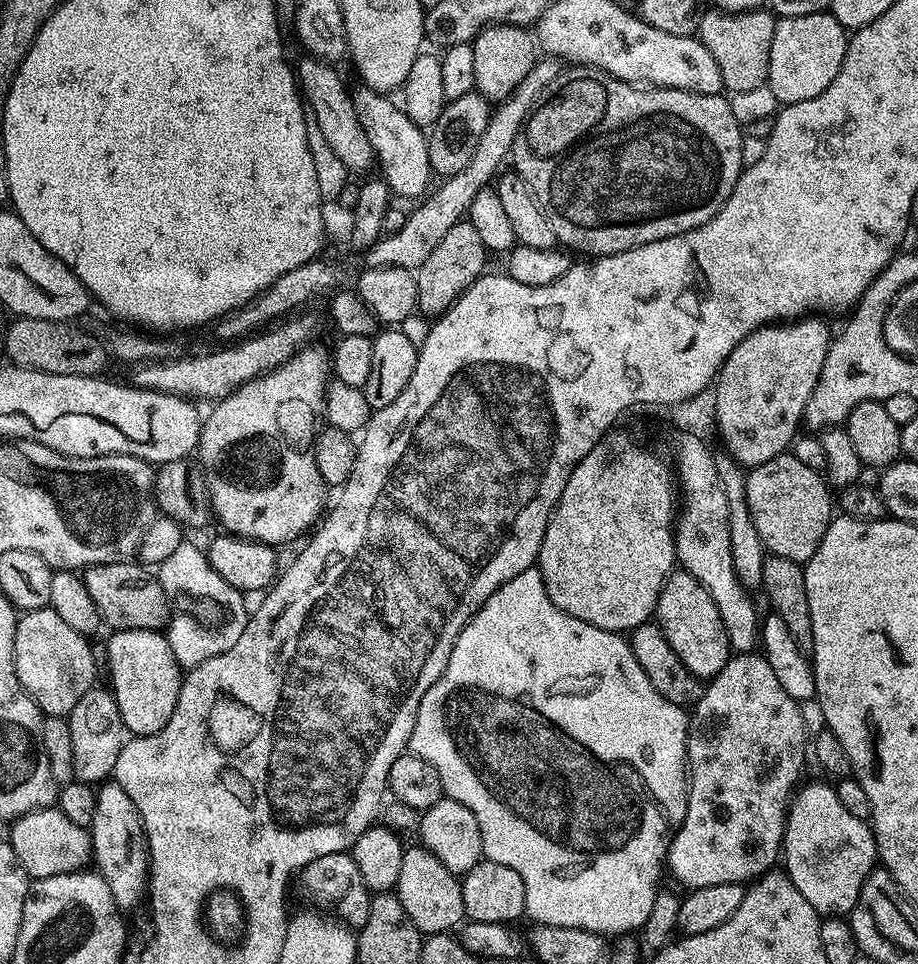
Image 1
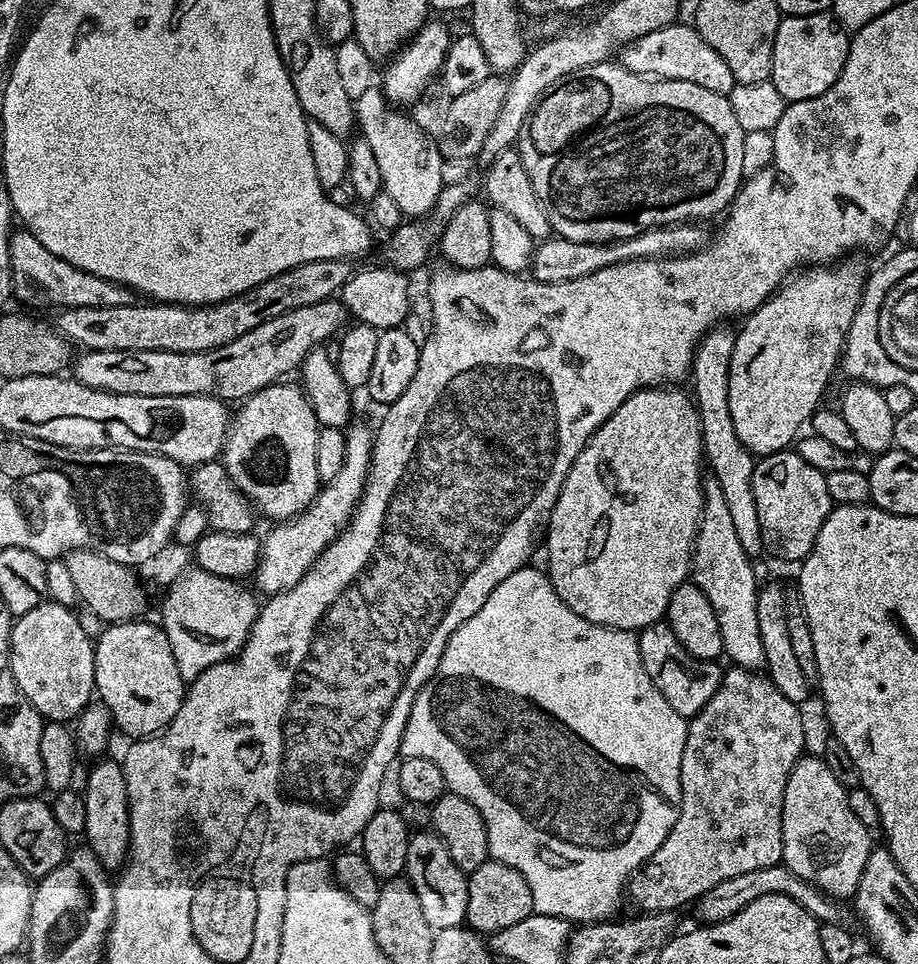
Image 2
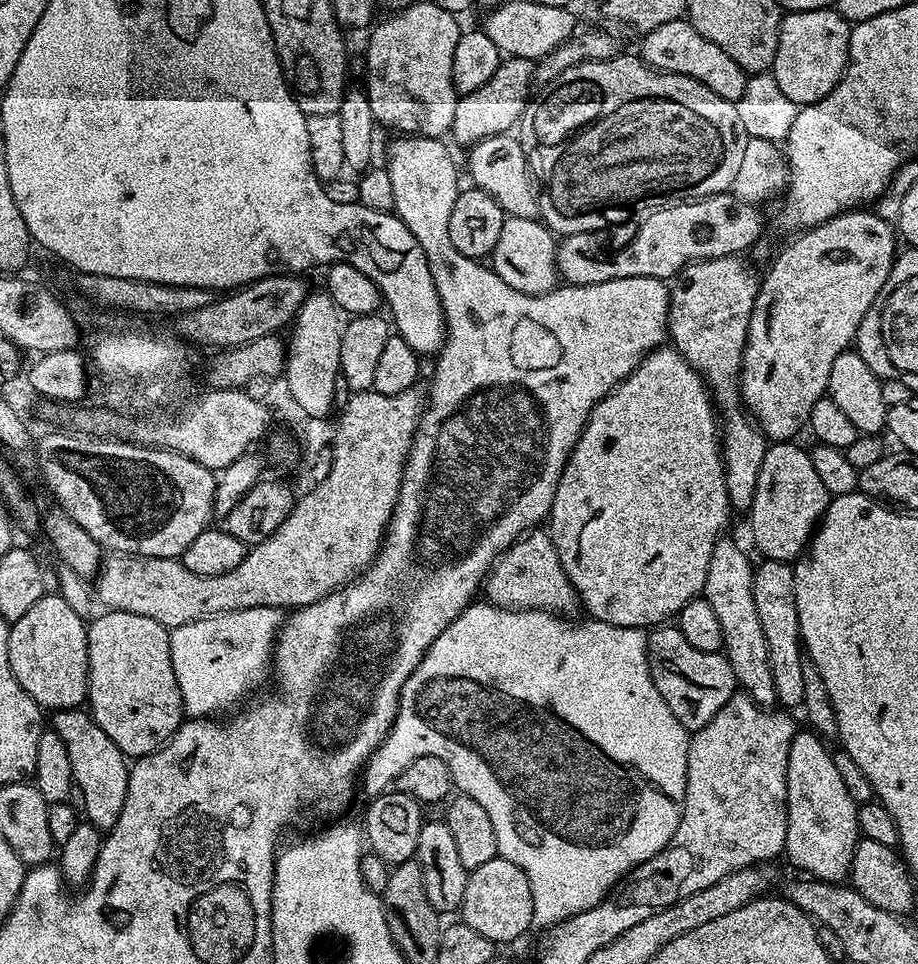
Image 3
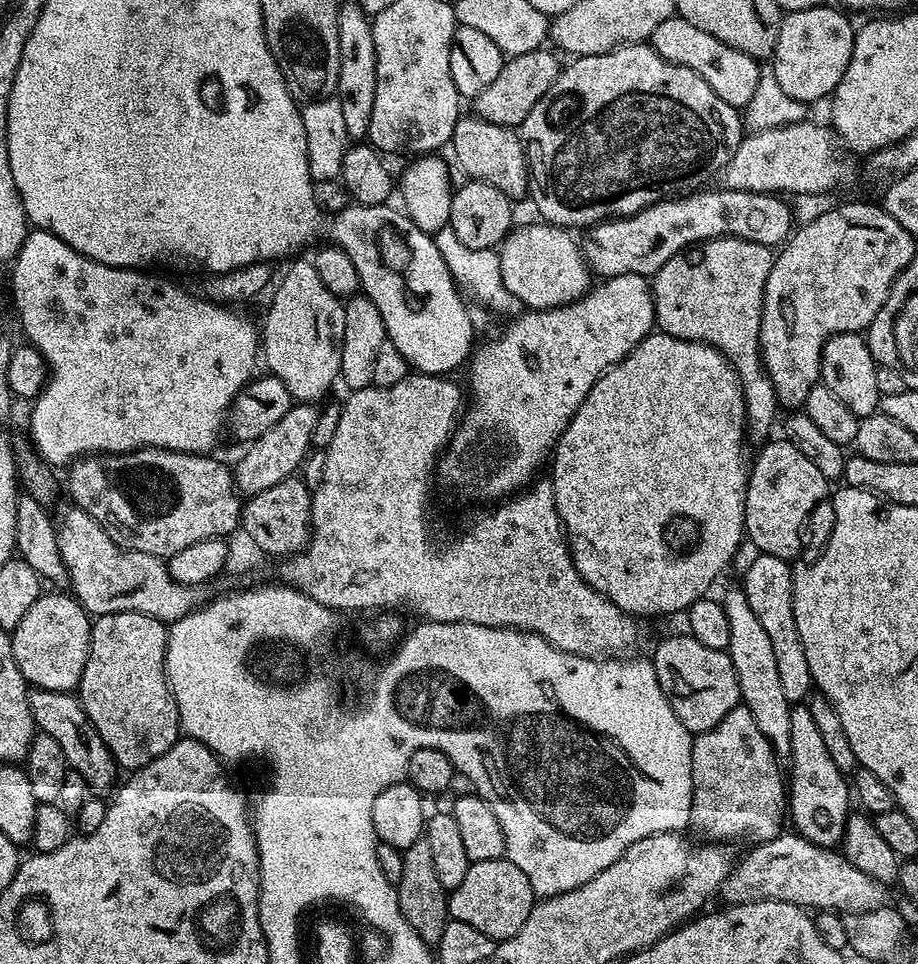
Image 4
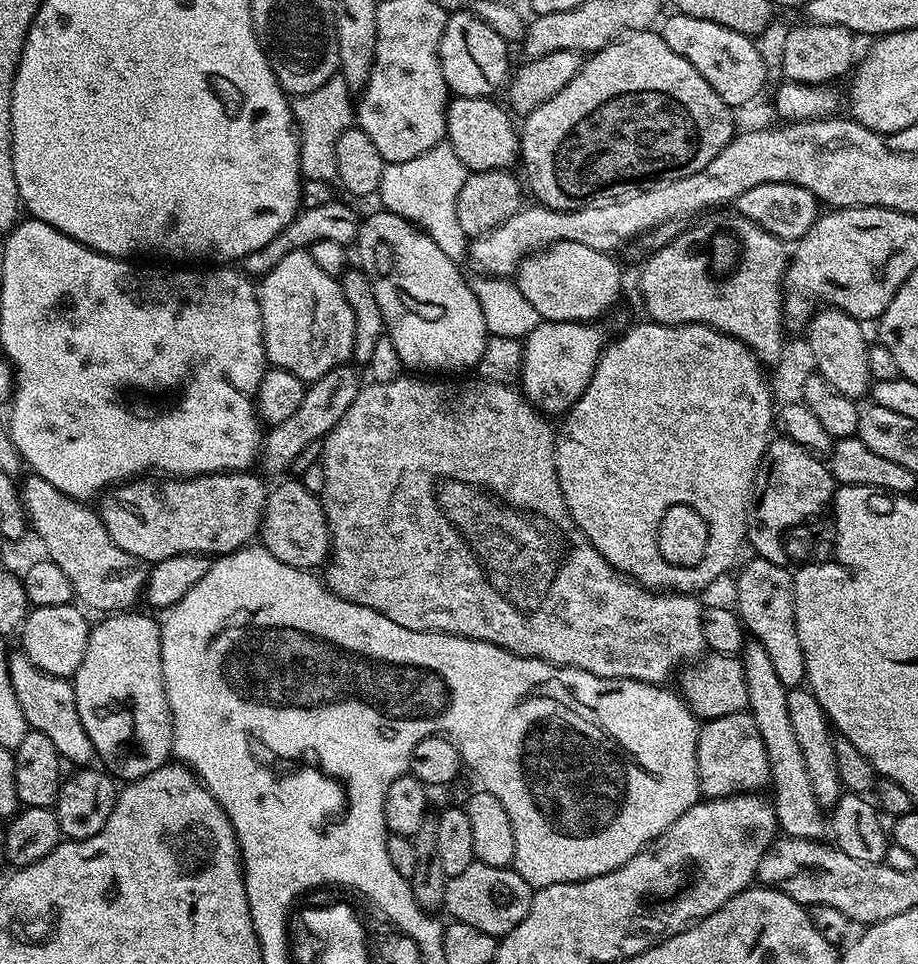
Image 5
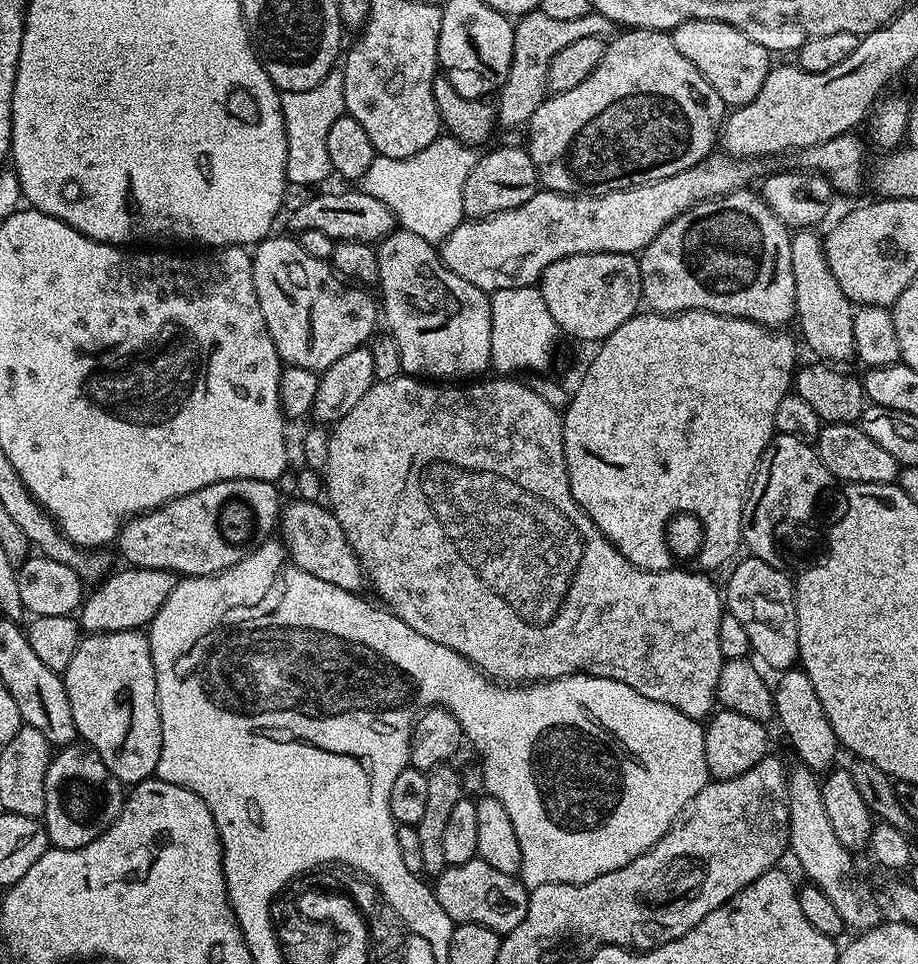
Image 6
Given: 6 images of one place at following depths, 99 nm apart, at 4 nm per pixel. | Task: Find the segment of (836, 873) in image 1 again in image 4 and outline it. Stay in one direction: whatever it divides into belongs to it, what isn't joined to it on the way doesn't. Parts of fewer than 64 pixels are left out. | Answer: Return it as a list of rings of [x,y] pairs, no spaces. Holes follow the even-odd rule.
[[[806,706],[793,707],[790,714],[790,765],[792,764],[792,776],[790,772],[790,795],[788,796],[787,811],[790,813],[790,824],[799,835],[804,836],[810,842],[822,848],[835,849],[844,839],[844,827],[850,815],[850,784],[845,773],[834,766],[830,754],[814,723],[814,717]]]

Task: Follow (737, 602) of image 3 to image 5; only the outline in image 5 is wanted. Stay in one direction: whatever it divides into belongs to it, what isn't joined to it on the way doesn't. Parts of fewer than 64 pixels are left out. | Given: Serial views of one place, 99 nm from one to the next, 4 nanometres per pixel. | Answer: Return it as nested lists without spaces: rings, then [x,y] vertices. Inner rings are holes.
[[[749,639],[742,649],[742,663],[746,674],[747,711],[762,734],[762,746],[766,746],[766,762],[770,766],[770,799],[776,809],[776,823],[784,836],[799,840],[819,841],[826,832],[826,816],[816,800],[814,788],[810,786],[810,774],[806,771],[806,758],[798,746],[794,734],[794,722],[790,722],[790,710],[786,706],[789,689],[782,686],[766,650],[757,640]]]

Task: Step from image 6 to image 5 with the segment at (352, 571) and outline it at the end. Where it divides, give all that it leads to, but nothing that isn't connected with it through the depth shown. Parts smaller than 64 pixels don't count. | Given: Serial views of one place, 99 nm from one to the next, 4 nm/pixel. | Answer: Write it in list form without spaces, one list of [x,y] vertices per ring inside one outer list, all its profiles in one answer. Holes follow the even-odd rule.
[[[299,479],[284,480],[276,489],[273,487],[264,503],[258,540],[267,552],[274,554],[274,558],[286,566],[305,570],[319,569],[332,551],[330,530],[319,495],[306,490]]]

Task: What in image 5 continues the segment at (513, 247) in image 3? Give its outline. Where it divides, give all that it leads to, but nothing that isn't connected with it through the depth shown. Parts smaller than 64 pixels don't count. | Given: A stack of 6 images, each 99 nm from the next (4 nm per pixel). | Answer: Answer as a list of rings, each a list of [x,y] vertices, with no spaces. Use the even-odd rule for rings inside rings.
[[[558,242],[551,248],[543,249],[531,256],[516,269],[514,283],[526,302],[538,310],[541,321],[553,320],[554,322],[585,322],[599,321],[599,316],[604,316],[616,304],[620,296],[620,287],[624,284],[624,276],[620,273],[620,264],[615,255],[590,250],[590,246],[582,246],[582,242]]]

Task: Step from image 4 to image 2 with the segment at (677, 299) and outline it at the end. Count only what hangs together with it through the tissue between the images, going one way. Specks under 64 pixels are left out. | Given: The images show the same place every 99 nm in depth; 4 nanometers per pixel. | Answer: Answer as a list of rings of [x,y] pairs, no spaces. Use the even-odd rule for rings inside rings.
[[[717,326],[712,331],[706,333],[700,339],[700,344],[696,347],[696,353],[692,359],[692,370],[690,373],[690,381],[692,380],[691,395],[694,397],[696,412],[700,415],[700,437],[702,438],[702,446],[704,447],[704,460],[712,467],[710,472],[711,479],[718,482],[718,486],[722,486],[722,498],[726,498],[726,506],[730,509],[730,519],[734,521],[734,531],[738,534],[738,542],[742,544],[742,550],[750,558],[756,558],[756,555],[766,548],[764,531],[758,522],[758,506],[754,506],[754,486],[752,479],[754,478],[754,466],[756,460],[750,450],[746,450],[746,446],[742,446],[742,442],[738,442],[738,434],[734,434],[734,422],[730,422],[730,406],[728,405],[728,375],[730,374],[730,358],[734,350],[734,342],[736,341],[733,329],[728,326]]]

